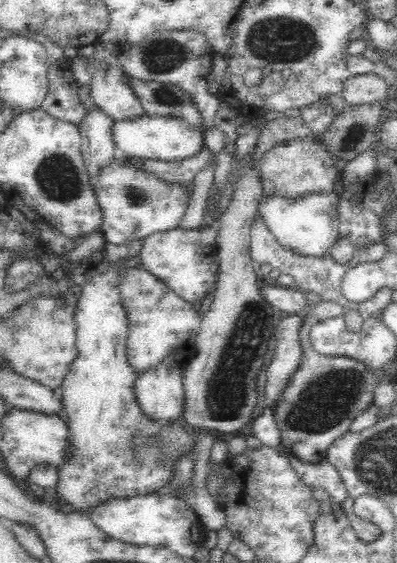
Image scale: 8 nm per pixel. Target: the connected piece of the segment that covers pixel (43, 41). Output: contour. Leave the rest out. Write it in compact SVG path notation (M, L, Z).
M42 34L33 35L46 51L50 70L48 71L49 88L41 109L64 122L79 125L86 116L86 109L80 103L78 82L70 71L70 59L64 55L64 49Z

